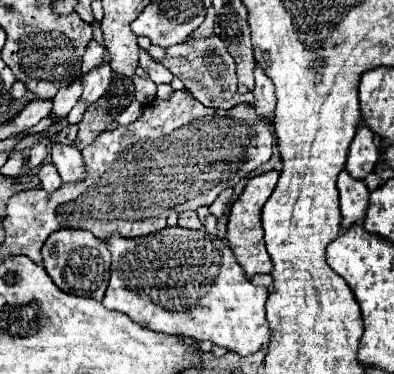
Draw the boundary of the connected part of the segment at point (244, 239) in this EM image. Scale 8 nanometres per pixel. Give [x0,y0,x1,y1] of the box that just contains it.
[225,171,279,279]

